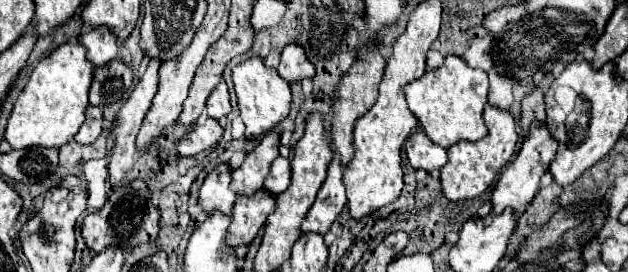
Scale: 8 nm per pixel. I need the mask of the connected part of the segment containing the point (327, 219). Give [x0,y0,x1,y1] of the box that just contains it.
[302,153,346,235]

